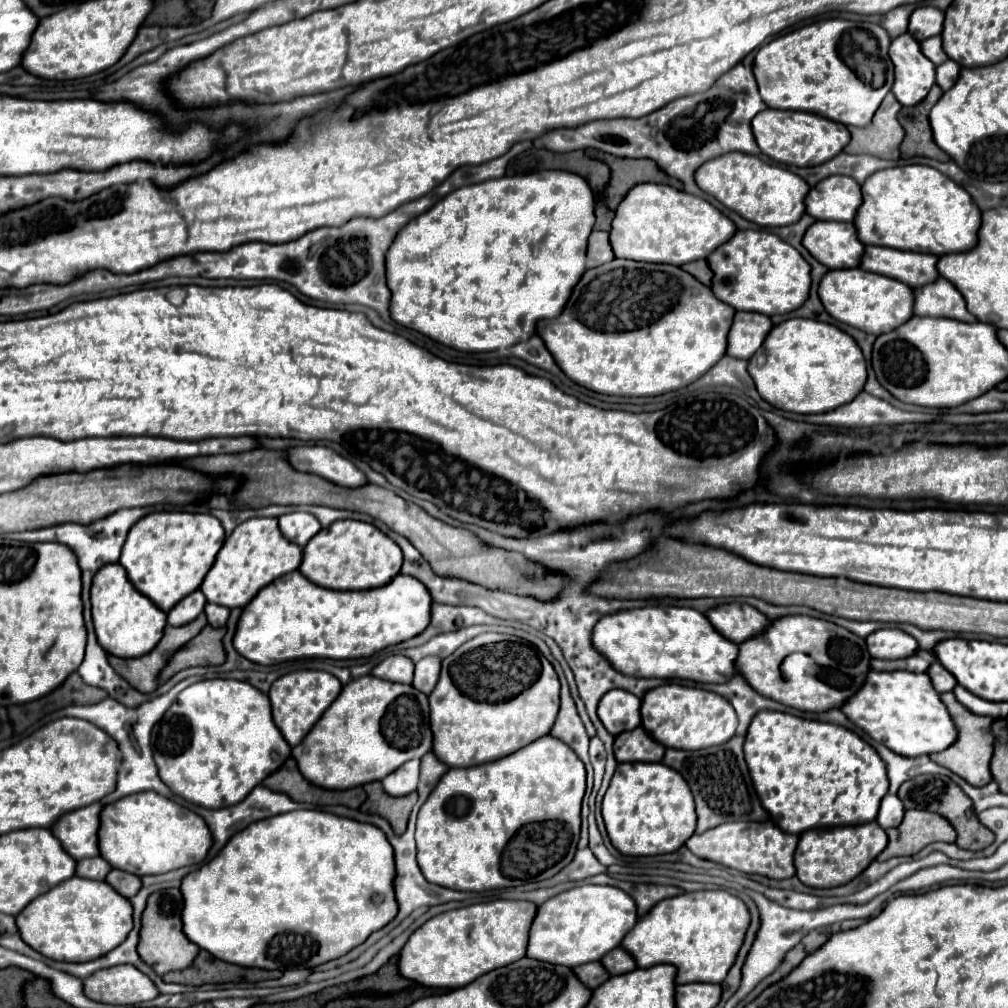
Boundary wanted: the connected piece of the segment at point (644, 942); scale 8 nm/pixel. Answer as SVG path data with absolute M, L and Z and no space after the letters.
M726 890L684 892L658 902L638 924L630 936L622 940L640 968L656 964L674 964L678 968L676 984L688 982L722 982L732 968L738 950L744 944L744 934L750 926L746 904Z

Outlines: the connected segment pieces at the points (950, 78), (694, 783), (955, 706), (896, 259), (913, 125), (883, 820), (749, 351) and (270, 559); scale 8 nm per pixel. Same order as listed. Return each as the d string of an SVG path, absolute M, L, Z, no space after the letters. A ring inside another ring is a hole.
M946 60L936 68L936 84L946 92L956 84L958 74L960 74L960 64L956 64L954 60Z
M736 734L726 744L712 746L706 750L696 750L696 752L672 750L672 748L666 750L662 762L678 770L694 794L696 814L698 814L696 832L706 832L724 822L768 820L768 812L762 808L758 794L752 786L752 780L744 762L744 754L742 754L742 744L744 744L744 738Z
M944 692L944 694L940 694L940 698L946 704L946 708L950 708L950 716L952 716L952 722L954 722L954 726L958 730L958 736L956 736L956 742L952 746L948 746L944 752L930 754L930 760L934 760L936 764L952 770L960 778L964 778L968 784L984 786L984 784L992 782L988 764L990 764L990 758L992 758L992 750L994 750L994 736L990 734L990 724L992 724L994 718L972 714L968 708L964 708L954 698L952 692Z
M866 246L860 266L866 272L892 276L894 280L902 280L904 284L910 284L910 288L920 288L940 278L936 262L938 262L938 256L934 254L898 252L894 248ZM922 280L928 280L928 282L922 282Z
M922 100L922 104L918 104L918 106L900 110L898 120L906 130L906 138L900 146L900 152L906 156L926 156L926 158L934 158L940 162L948 162L950 156L946 156L934 144L934 138L932 138L932 128L930 128L930 120L928 120L932 104L934 102L930 102L930 100Z
M884 796L882 800L882 806L880 806L880 812L876 816L876 822L886 830L886 828L896 828L900 822L902 822L902 816L904 816L904 804L900 802L898 796Z
M736 312L728 334L728 356L748 360L772 330L772 320L758 312Z
M250 518L238 524L226 538L200 590L212 604L220 604L226 608L244 608L260 588L288 572L298 570L300 562L302 548L280 534L276 518Z

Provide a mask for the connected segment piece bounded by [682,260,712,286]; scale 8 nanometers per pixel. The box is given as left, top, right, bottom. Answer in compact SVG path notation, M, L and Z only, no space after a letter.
M698 260L694 264L686 264L686 266L682 266L682 270L690 272L696 280L700 280L706 286L710 286L710 282L712 282L712 270L710 270L706 260Z

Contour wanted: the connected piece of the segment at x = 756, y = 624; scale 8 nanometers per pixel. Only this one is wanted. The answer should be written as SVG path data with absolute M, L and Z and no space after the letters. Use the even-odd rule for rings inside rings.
M726 602L716 608L710 608L706 612L706 618L718 632L722 632L724 638L736 644L756 636L770 624L770 620L762 612L738 602Z

